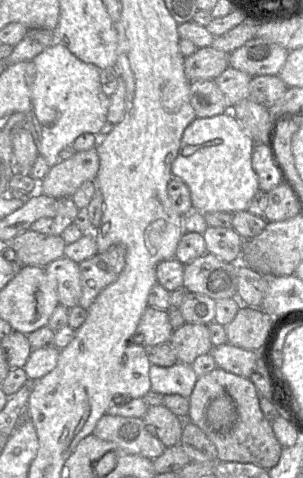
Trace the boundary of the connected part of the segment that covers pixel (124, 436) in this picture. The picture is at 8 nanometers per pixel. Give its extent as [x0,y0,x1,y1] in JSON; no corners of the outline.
[92,414,167,459]

